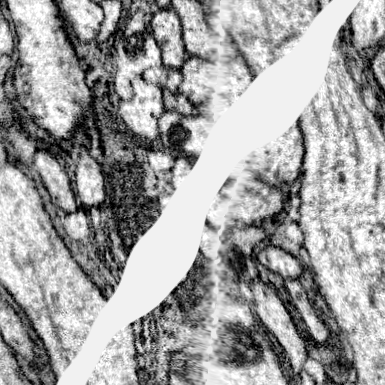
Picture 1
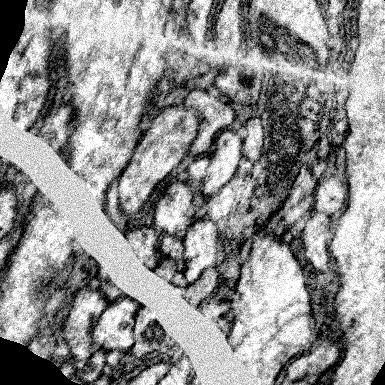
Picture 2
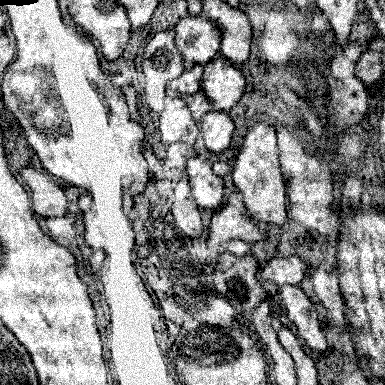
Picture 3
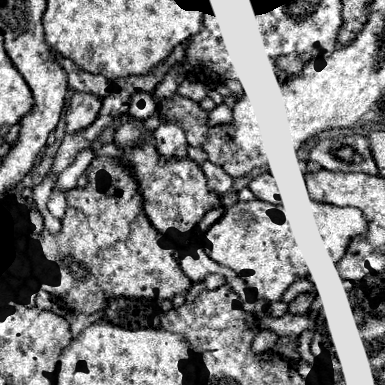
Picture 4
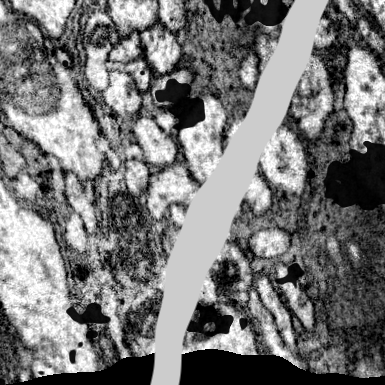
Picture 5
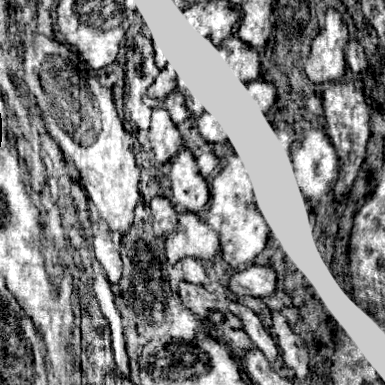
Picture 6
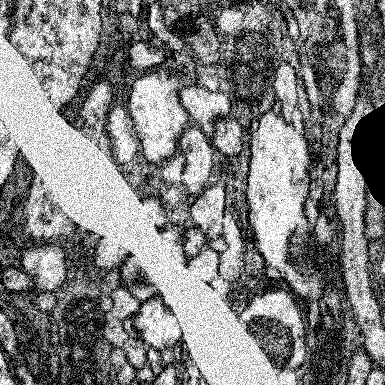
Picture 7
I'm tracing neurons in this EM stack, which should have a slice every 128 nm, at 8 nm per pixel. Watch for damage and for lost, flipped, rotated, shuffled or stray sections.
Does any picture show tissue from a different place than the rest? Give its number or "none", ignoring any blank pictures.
4

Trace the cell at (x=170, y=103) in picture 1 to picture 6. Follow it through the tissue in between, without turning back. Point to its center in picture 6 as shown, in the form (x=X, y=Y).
(x=175, y=105)

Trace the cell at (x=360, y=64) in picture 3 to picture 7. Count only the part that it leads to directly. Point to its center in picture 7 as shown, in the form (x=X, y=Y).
(x=15, y=280)

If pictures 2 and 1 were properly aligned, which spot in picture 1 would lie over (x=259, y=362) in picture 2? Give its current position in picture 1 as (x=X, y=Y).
(x=40, y=42)

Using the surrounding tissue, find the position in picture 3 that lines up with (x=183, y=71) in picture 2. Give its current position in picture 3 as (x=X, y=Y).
(x=286, y=241)

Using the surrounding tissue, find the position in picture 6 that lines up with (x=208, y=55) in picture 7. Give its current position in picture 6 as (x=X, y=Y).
(x=193, y=293)

